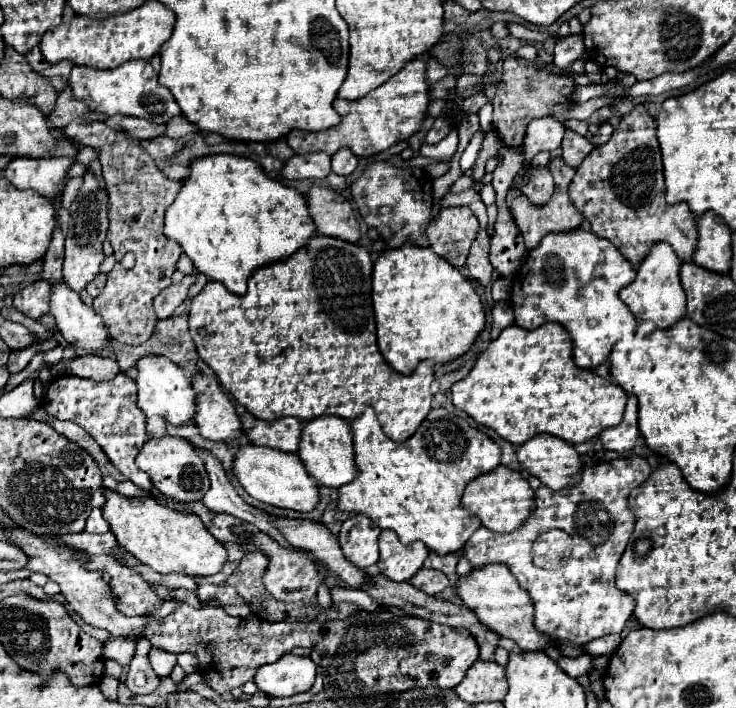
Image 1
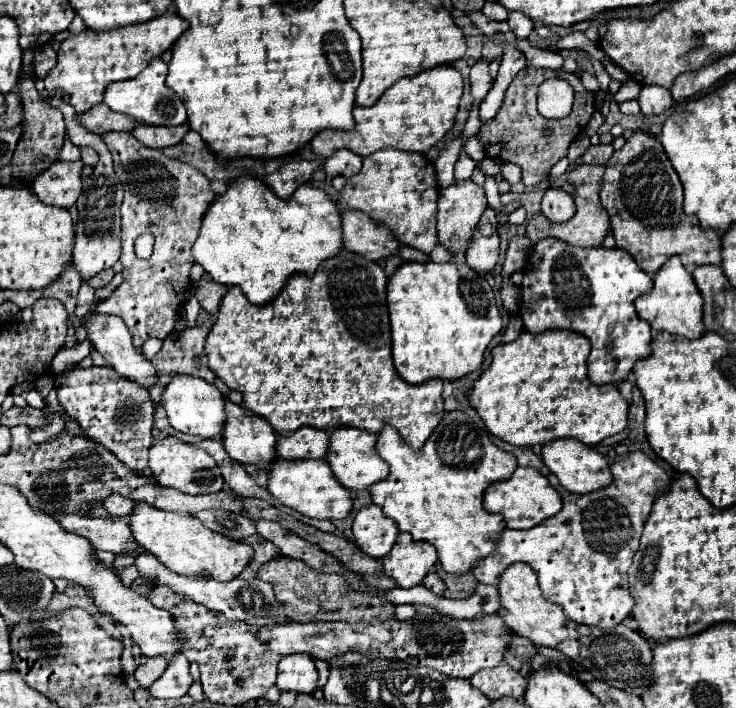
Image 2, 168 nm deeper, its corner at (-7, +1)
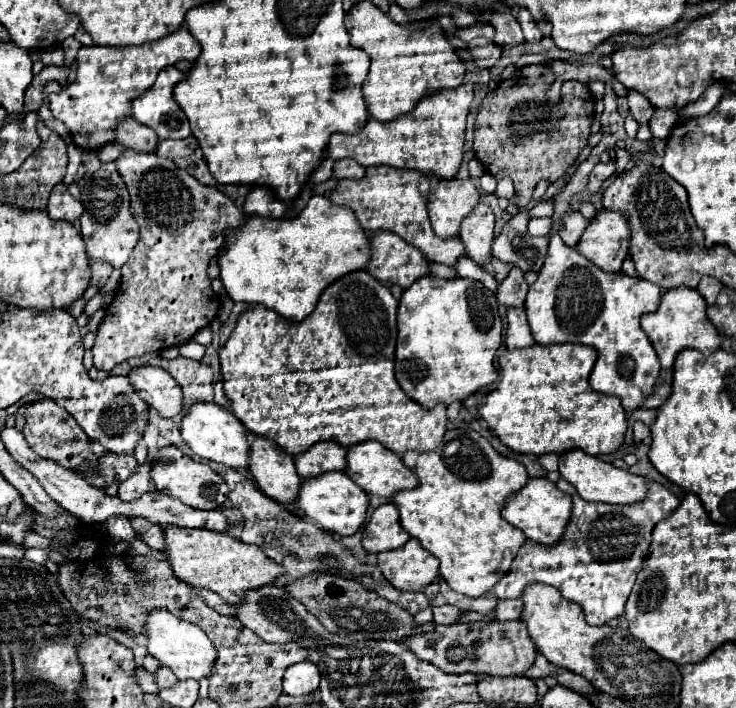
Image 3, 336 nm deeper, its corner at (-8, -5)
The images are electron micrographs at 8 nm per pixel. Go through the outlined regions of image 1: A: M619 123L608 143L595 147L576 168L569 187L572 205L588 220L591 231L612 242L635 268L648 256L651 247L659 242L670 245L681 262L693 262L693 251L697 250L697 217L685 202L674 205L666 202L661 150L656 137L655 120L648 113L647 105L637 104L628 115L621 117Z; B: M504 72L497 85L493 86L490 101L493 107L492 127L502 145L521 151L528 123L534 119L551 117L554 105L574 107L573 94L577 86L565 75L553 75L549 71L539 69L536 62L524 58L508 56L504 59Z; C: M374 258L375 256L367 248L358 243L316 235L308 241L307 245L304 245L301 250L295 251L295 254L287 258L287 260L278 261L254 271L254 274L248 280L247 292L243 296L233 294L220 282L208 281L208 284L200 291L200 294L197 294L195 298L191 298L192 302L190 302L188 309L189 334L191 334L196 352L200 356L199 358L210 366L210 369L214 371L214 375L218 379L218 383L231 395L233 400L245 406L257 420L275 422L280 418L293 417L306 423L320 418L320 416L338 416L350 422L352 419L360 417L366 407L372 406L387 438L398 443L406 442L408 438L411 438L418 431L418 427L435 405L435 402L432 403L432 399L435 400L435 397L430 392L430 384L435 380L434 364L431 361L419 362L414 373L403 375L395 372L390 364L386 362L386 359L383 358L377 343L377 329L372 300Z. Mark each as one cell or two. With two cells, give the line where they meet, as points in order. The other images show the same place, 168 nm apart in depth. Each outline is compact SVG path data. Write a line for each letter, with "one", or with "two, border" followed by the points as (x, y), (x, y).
A: one
B: one
C: one

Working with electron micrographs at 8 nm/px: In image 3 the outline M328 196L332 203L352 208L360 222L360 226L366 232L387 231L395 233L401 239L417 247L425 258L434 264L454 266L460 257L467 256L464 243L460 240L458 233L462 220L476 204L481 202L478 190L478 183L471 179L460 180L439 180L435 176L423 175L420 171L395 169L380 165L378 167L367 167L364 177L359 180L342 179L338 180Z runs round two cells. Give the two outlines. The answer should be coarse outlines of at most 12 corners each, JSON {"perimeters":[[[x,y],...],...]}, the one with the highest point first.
{"perimeters":[[[380,165],[328,196],[366,232],[387,231],[434,264],[467,256],[431,227],[439,179]],[[471,179],[439,180],[427,198],[431,227],[452,238],[481,202]]]}

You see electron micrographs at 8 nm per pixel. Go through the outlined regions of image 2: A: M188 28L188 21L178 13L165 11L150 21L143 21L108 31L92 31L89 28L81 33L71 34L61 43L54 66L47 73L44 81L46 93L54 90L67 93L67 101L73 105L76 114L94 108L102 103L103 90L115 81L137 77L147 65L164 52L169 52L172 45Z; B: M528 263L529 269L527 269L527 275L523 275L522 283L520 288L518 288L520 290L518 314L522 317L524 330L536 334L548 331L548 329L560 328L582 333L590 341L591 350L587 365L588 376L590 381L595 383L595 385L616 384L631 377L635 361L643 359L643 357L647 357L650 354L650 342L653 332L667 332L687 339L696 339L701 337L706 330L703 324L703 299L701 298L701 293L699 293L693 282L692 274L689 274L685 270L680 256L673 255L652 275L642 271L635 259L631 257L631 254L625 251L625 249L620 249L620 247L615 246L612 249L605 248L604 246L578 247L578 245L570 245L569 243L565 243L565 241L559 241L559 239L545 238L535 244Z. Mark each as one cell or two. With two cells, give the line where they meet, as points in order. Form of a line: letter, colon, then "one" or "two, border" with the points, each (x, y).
A: one
B: two, border (653, 275), (651, 288), (633, 302), (636, 313), (647, 322), (653, 331)

